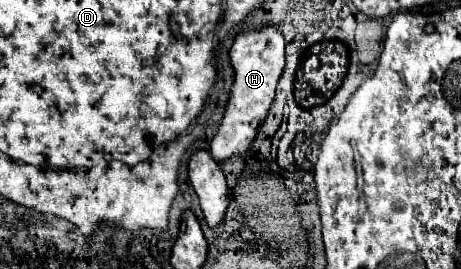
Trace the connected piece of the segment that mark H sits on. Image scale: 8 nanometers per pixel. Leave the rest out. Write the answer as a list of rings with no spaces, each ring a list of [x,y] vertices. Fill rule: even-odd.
[[[266,24],[258,30],[238,32],[230,48],[230,64],[234,70],[234,82],[230,96],[218,126],[216,136],[210,142],[210,154],[216,162],[222,162],[234,154],[244,154],[254,140],[258,126],[264,122],[268,108],[274,100],[278,78],[284,70],[284,38],[274,24]]]

